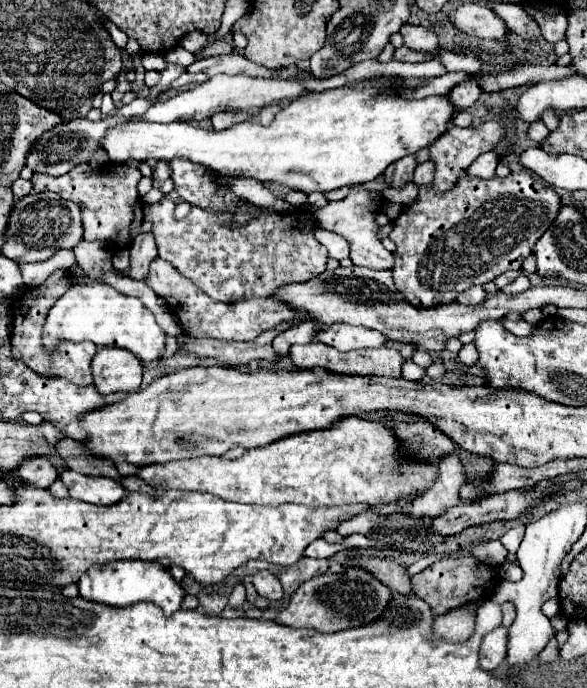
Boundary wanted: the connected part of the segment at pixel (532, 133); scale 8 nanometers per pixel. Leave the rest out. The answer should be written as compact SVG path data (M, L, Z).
M534 122L534 124L530 124L530 128L528 128L528 138L530 138L532 142L542 142L548 134L550 134L550 132L548 132L548 128L544 126L544 122Z

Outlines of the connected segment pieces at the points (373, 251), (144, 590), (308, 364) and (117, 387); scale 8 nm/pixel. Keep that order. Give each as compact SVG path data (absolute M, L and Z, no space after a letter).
M356 184L356 186L350 186L350 194L344 200L328 202L324 208L310 206L308 210L312 210L312 218L316 218L316 224L320 228L336 232L348 240L350 260L356 266L368 266L374 270L390 270L394 266L394 254L382 246L382 240L378 238L380 226L376 224L376 216L382 212L382 206L384 206L382 192L370 192L362 184Z
M120 560L120 562L112 562L112 564L104 566L104 568L94 568L80 578L78 590L84 600L114 606L114 608L126 608L126 606L132 606L138 602L152 602L158 608L162 608L162 612L166 616L180 610L180 602L184 596L182 586L170 576L170 572L166 568L148 564L148 562L140 562L140 560Z
M310 342L310 344L294 344L290 346L290 360L300 370L312 370L312 368L324 368L334 374L346 374L346 376L388 376L388 378L400 378L402 372L402 354L394 348L382 346L376 350L350 350L340 352L328 344L322 342Z
M100 348L92 358L94 386L100 394L138 390L142 370L142 362L124 348Z

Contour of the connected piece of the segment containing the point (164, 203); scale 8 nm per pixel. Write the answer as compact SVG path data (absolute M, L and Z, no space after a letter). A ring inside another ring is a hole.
M162 198L154 206L144 206L144 218L152 222L152 230L158 246L158 258L170 262L176 270L180 270L180 274L184 274L202 292L206 292L210 298L218 302L266 298L266 296L272 296L272 292L282 284L306 282L306 278L312 278L326 270L328 252L314 236L314 222L310 219L308 212L260 212L258 206L240 200L234 212L230 210L212 212L200 206L194 206L186 218L176 220L174 208L176 204L170 202L168 198ZM238 214L252 214L252 218L244 226L234 228L232 222Z

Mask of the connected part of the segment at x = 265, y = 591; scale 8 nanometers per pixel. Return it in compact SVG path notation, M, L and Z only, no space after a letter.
M260 570L252 576L252 584L256 588L256 592L262 596L262 598L268 598L268 600L280 600L282 598L282 586L280 586L280 580L270 572L270 570Z

